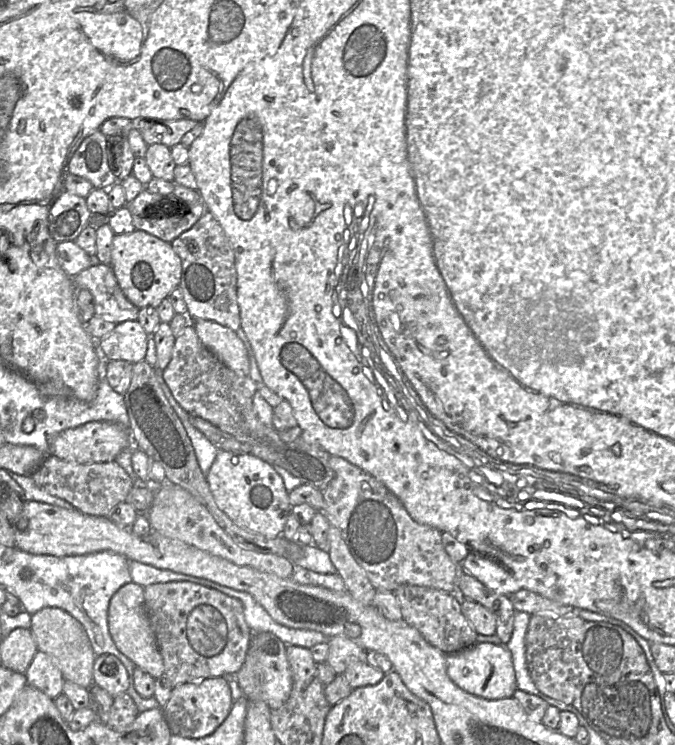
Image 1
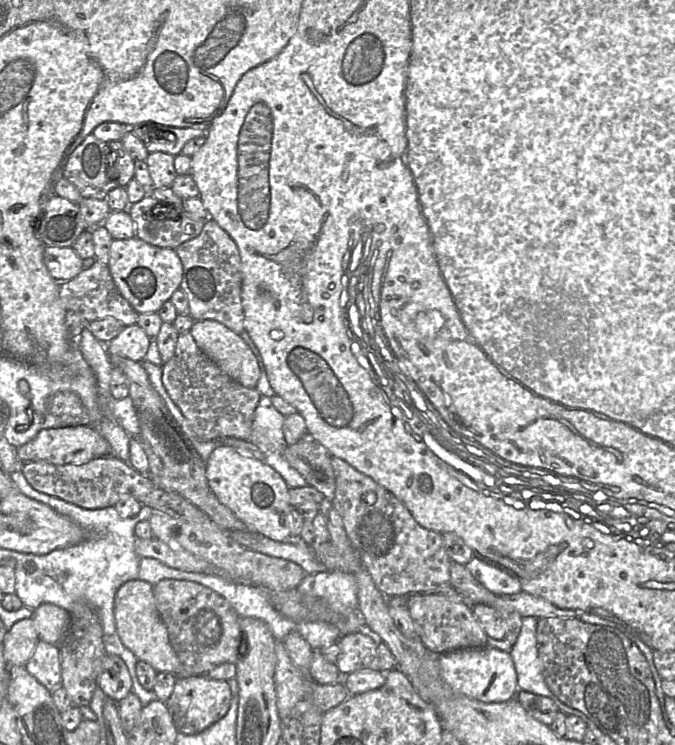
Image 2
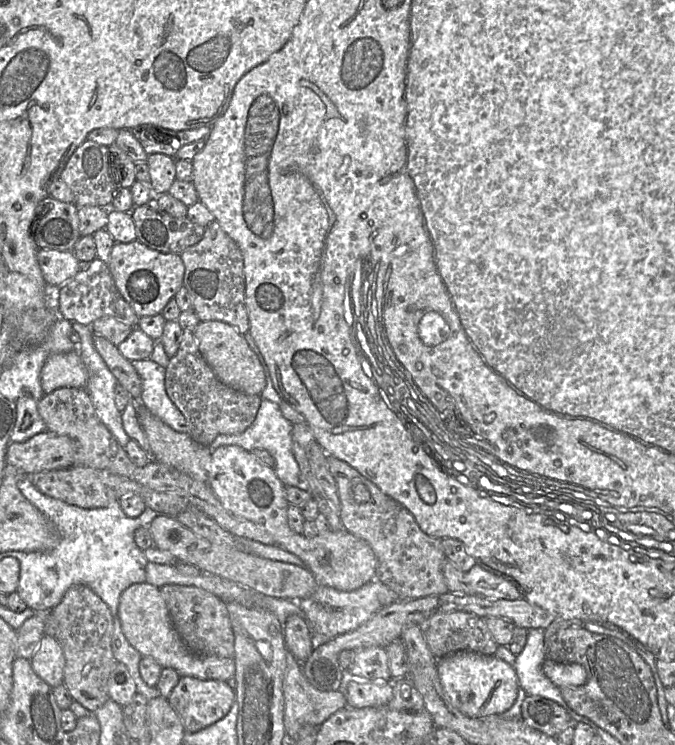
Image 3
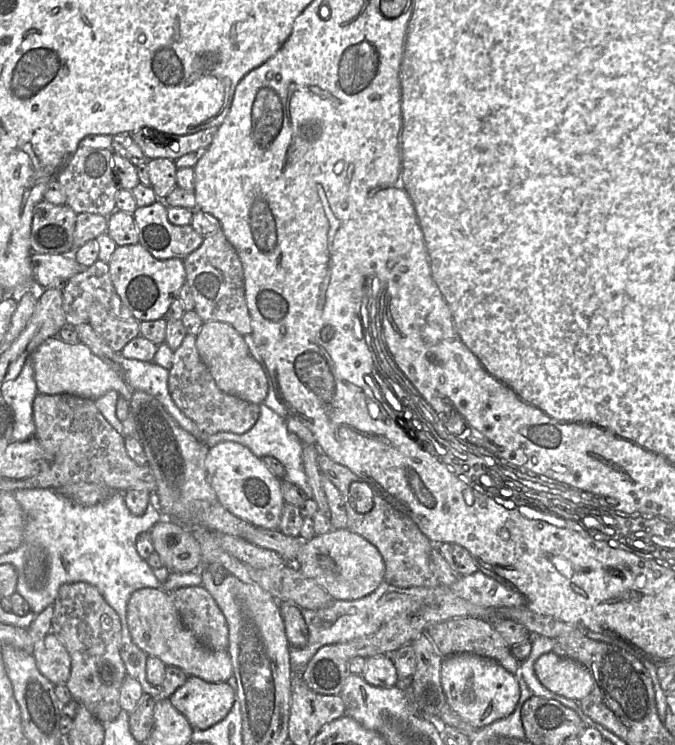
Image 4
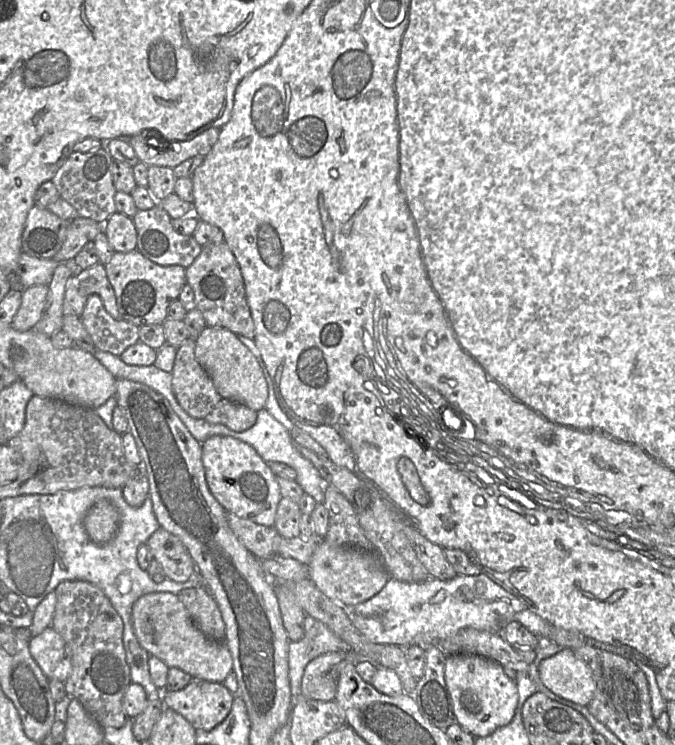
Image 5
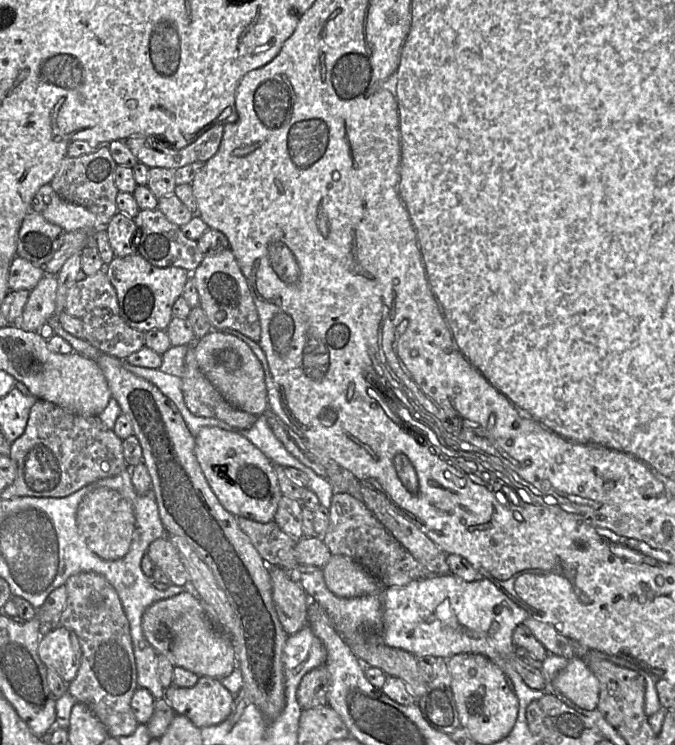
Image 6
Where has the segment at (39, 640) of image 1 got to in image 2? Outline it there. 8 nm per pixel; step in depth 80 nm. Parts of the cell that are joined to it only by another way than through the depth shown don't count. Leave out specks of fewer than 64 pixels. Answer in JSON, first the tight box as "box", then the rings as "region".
{"box":[33,604,70,646],"region":[[[52,604],[34,610],[33,621],[39,640],[59,646],[70,625],[68,611]]]}

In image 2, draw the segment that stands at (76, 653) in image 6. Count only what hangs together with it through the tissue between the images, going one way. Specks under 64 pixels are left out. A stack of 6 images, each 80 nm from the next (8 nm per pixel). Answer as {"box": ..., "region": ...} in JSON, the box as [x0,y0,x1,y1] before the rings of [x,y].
{"box":[25,640,63,693],"region":[[[39,640],[25,668],[50,693],[63,687],[59,646]]]}

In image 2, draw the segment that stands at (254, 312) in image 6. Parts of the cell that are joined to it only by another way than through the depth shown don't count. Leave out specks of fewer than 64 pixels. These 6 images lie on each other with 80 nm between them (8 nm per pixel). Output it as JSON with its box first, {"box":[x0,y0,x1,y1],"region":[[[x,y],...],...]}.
{"box":[175,218,245,335],"region":[[[208,218],[200,234],[179,245],[175,251],[183,264],[179,289],[188,297],[189,315],[194,320],[216,320],[240,335],[245,329],[241,257],[232,237],[216,221]]]}

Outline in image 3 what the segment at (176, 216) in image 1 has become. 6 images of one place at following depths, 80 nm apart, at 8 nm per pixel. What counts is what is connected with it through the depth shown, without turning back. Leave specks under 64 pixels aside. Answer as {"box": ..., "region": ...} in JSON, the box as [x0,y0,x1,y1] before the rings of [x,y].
{"box":[130,196,205,254],"region":[[[157,196],[144,205],[134,206],[130,213],[137,240],[162,253],[181,254],[204,236],[205,227],[192,222],[187,216],[173,217],[164,212]]]}

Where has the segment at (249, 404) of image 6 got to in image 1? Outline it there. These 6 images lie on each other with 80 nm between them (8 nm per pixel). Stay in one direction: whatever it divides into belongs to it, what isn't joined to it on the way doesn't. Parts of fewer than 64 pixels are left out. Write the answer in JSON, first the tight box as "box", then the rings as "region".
{"box":[190,320,250,375],"region":[[[213,320],[190,321],[202,343],[239,375],[250,374],[247,349],[237,333]]]}

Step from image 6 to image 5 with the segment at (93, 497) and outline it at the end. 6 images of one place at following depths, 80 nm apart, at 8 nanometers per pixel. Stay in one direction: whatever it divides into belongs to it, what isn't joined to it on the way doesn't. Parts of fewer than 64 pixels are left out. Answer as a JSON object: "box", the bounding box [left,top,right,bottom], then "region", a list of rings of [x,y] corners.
{"box":[83,499,119,544],"region":[[[101,499],[87,511],[83,526],[93,543],[104,544],[114,537],[119,521],[119,513],[113,504],[106,499]]]}

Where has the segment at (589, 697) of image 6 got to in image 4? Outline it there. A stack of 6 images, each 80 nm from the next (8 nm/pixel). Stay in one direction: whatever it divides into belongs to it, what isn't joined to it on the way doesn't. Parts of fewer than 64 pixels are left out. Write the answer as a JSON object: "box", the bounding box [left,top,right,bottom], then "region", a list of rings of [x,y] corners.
{"box":[534,651,593,700],"region":[[[552,651],[537,659],[534,670],[547,689],[571,700],[582,700],[593,688],[593,676],[587,667]]]}

